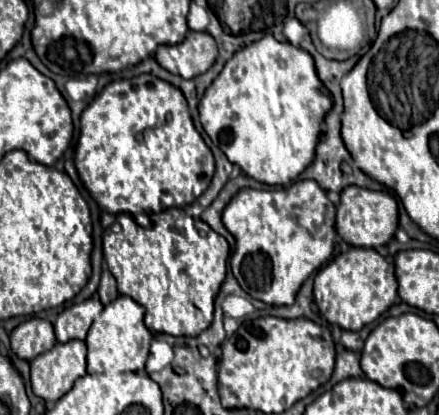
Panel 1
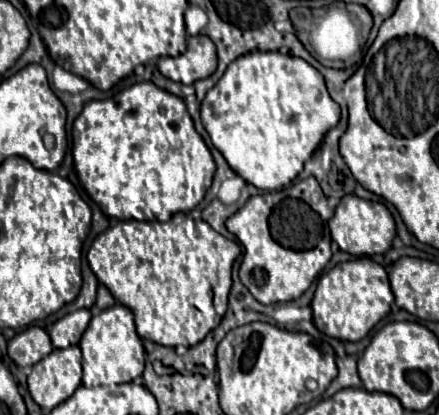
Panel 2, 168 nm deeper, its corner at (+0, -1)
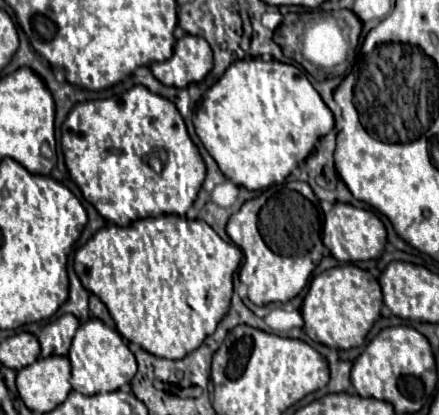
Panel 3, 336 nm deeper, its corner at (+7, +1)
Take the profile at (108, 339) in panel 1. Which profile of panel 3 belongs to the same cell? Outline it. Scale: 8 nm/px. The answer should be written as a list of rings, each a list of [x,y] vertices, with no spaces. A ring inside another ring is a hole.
[[[90,318],[88,322],[84,322],[78,328],[78,332],[72,340],[68,358],[72,364],[72,378],[70,378],[72,388],[82,394],[118,390],[118,388],[126,386],[132,380],[132,376],[136,374],[136,358],[130,352],[128,344],[114,328],[106,326],[106,322],[102,322],[100,318]]]

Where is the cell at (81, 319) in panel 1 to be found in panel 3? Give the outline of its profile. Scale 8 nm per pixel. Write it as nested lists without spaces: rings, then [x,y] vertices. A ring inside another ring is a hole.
[[[62,314],[54,322],[46,324],[38,336],[42,346],[42,356],[50,354],[68,354],[70,342],[78,328],[78,318],[74,314]]]

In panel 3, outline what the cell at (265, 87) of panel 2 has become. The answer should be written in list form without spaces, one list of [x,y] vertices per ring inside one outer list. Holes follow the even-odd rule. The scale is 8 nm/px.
[[[248,58],[232,62],[222,78],[206,92],[194,116],[194,128],[228,180],[248,190],[264,190],[272,184],[282,184],[290,176],[312,152],[314,144],[334,128],[334,116],[300,68],[278,60],[264,62],[260,58]]]

